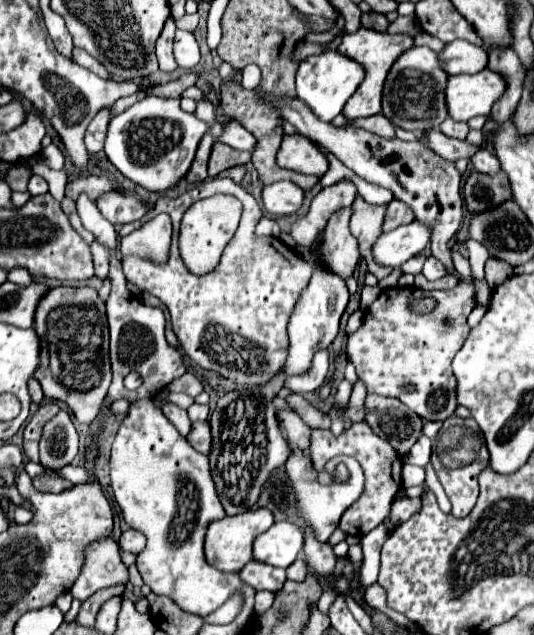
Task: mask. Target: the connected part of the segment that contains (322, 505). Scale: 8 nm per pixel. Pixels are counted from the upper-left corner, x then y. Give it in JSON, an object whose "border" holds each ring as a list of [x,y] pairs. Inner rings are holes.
{"border":[[[292,449],[290,457],[286,459],[286,475],[288,475],[288,483],[292,485],[292,491],[294,491],[294,497],[296,497],[296,507],[298,507],[298,517],[304,521],[306,527],[312,529],[314,537],[318,541],[326,541],[332,531],[338,527],[338,521],[342,517],[342,513],[354,503],[358,501],[358,497],[362,495],[364,491],[364,475],[362,475],[362,467],[356,459],[352,457],[342,457],[342,463],[348,467],[350,471],[350,489],[348,489],[348,481],[346,483],[340,483],[340,485],[334,485],[332,489],[330,487],[322,487],[318,483],[318,471],[314,469],[312,461],[308,459],[308,455],[304,455],[302,449]]]}

